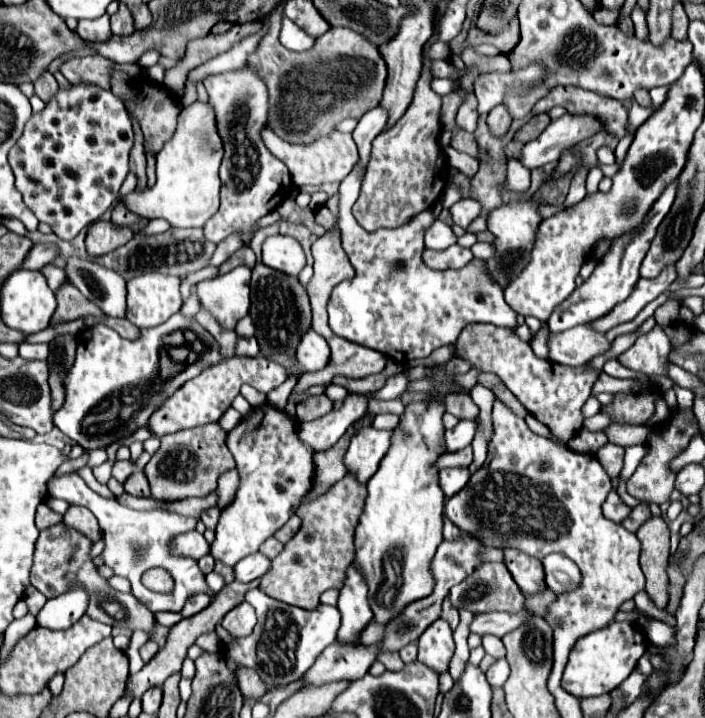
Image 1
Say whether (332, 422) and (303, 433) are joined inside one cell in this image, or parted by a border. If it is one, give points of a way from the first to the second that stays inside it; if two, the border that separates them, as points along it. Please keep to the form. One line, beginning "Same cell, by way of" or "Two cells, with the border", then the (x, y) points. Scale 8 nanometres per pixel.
Same cell, by way of (319, 429)

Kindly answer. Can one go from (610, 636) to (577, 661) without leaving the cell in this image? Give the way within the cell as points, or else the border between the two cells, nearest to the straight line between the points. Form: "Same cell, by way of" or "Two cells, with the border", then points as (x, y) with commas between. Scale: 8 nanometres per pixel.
Same cell, by way of (604, 648)

